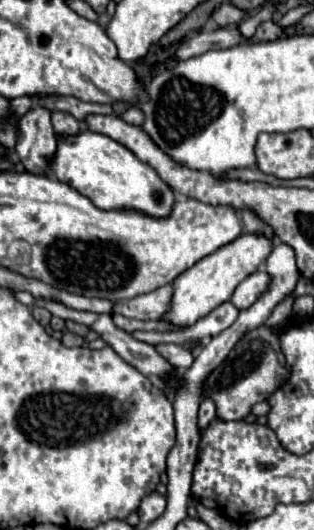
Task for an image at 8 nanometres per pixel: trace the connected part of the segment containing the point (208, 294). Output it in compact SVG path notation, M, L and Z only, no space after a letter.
M243 232L237 240L221 246L217 252L201 258L195 266L185 270L175 282L175 294L171 310L167 312L165 320L173 322L175 326L193 326L201 316L209 314L219 304L231 300L235 288L253 272L257 272L269 258L275 248L275 240L267 238L265 234L247 234Z

